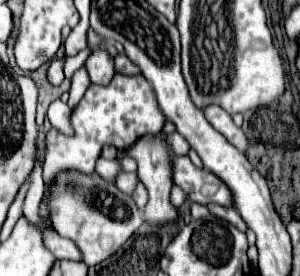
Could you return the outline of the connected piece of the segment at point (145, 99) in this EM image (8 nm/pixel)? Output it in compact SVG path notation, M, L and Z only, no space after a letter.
M115 75L109 85L95 85L91 83L85 91L83 99L75 107L71 115L73 135L63 135L57 129L49 129L45 135L45 165L43 165L43 179L45 179L45 195L39 207L41 225L51 229L49 219L49 189L55 185L57 175L63 171L79 171L85 175L95 173L95 163L103 145L113 145L117 151L127 151L141 135L145 133L159 133L163 127L163 113L159 111L157 103L153 101L151 87L143 79L143 75Z

